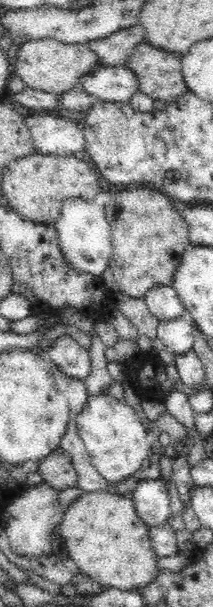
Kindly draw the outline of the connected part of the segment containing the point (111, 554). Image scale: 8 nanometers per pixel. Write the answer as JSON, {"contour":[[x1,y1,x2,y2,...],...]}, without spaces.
{"contour":[[82,491,65,509,58,533,79,573,94,578,104,588,124,591,148,585,159,572,159,556,152,549,149,529,138,518,133,498,111,491]]}

